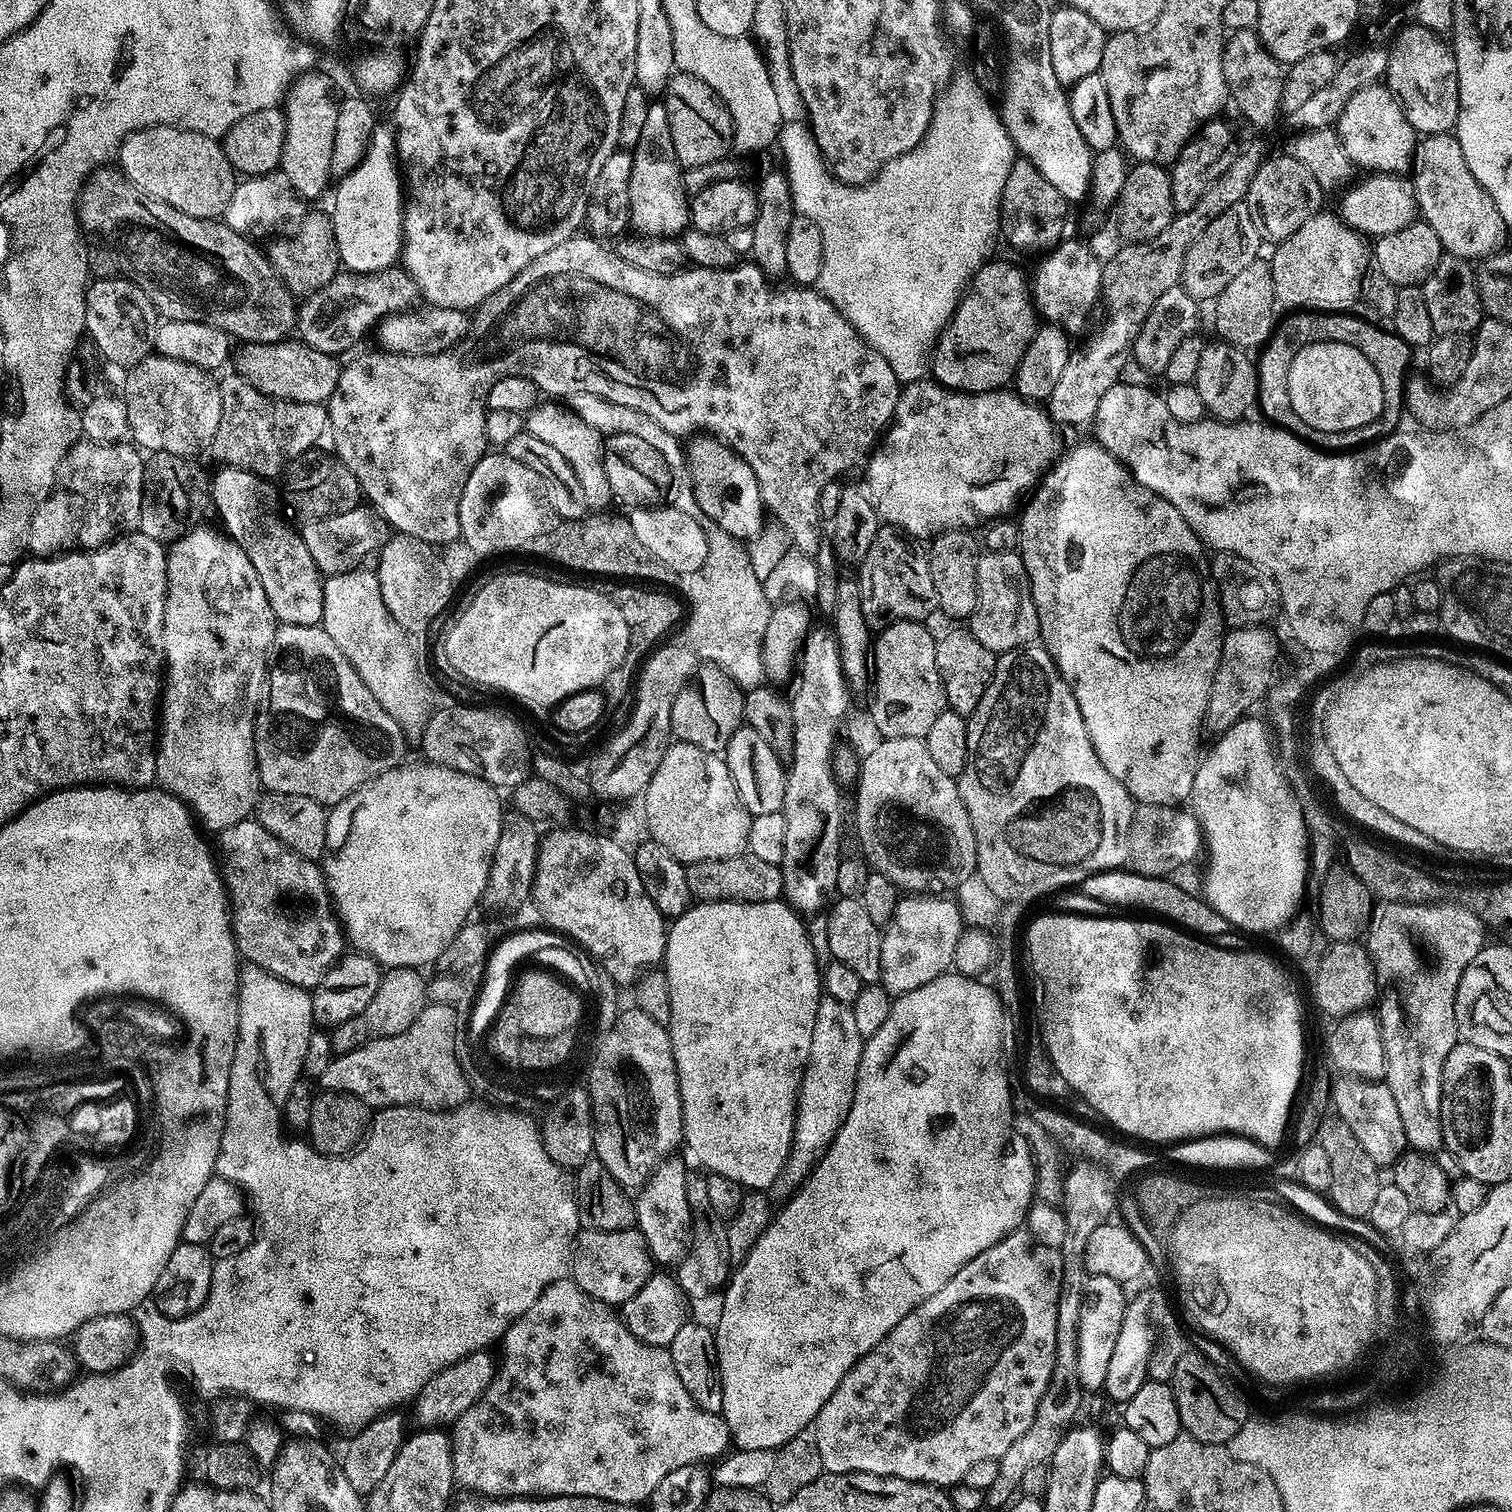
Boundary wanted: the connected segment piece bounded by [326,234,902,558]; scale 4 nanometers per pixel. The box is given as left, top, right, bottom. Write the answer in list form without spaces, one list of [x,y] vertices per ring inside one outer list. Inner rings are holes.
[[[577,234],[571,236],[566,242],[562,242],[562,246],[554,246],[554,250],[546,250],[546,254],[542,254],[542,258],[534,258],[534,262],[530,262],[530,266],[526,266],[526,270],[522,270],[517,274],[512,281],[502,290],[498,290],[491,298],[484,301],[480,305],[478,311],[475,313],[474,321],[471,323],[470,338],[465,338],[460,341],[456,347],[446,350],[442,354],[434,354],[433,356],[403,356],[397,352],[386,352],[383,350],[375,350],[376,352],[368,352],[365,356],[360,356],[357,360],[352,360],[349,364],[345,363],[340,369],[340,377],[338,378],[338,386],[334,386],[334,394],[326,402],[328,409],[328,422],[330,425],[330,440],[332,436],[332,444],[336,447],[334,452],[335,459],[346,466],[346,470],[350,470],[350,474],[354,474],[354,478],[358,478],[358,486],[360,487],[363,499],[367,501],[371,507],[376,509],[376,513],[386,521],[389,529],[401,532],[402,534],[410,534],[410,538],[418,538],[422,542],[431,544],[433,546],[441,546],[440,544],[452,544],[455,540],[461,539],[460,535],[460,515],[458,514],[458,506],[462,498],[462,490],[466,486],[466,478],[470,478],[470,470],[474,470],[474,466],[478,466],[478,462],[486,455],[486,449],[489,447],[488,439],[484,437],[484,414],[486,411],[486,401],[488,398],[488,391],[490,386],[494,386],[494,382],[498,382],[498,378],[506,378],[509,374],[514,376],[521,376],[530,382],[534,382],[541,393],[548,392],[552,398],[567,398],[570,394],[598,394],[598,398],[606,398],[610,402],[614,402],[618,406],[630,406],[636,408],[642,414],[646,414],[650,418],[654,418],[654,422],[658,422],[658,426],[662,426],[662,430],[666,430],[671,436],[677,438],[685,438],[691,432],[698,432],[700,434],[705,428],[709,437],[715,438],[721,444],[725,444],[731,448],[737,456],[741,456],[746,462],[746,466],[750,466],[750,470],[754,470],[754,478],[758,478],[758,490],[764,499],[764,507],[770,513],[777,525],[786,530],[786,534],[790,538],[792,547],[797,548],[802,554],[806,554],[813,558],[819,557],[820,552],[820,524],[822,525],[822,517],[819,508],[819,494],[822,488],[827,483],[835,481],[837,478],[843,477],[843,472],[848,472],[851,468],[856,468],[867,461],[870,453],[877,447],[878,441],[881,439],[882,433],[891,425],[892,417],[896,414],[896,407],[898,406],[898,398],[902,391],[902,385],[894,374],[894,370],[890,370],[890,362],[886,362],[886,358],[882,358],[882,354],[878,354],[878,350],[874,350],[874,346],[870,346],[858,334],[858,330],[848,319],[840,313],[836,307],[830,308],[788,308],[788,286],[778,286],[778,288],[771,288],[769,277],[761,270],[759,265],[751,262],[737,262],[731,268],[724,269],[706,269],[695,266],[685,267],[683,270],[672,271],[670,273],[650,273],[644,269],[635,268],[635,266],[627,264],[617,255],[610,247],[603,248],[601,241],[591,234]],[[495,332],[508,332],[508,340],[512,343],[512,349],[508,352],[508,357],[505,358],[504,364],[500,360],[480,360],[483,356],[488,356],[492,352],[491,336]],[[539,356],[544,356],[544,368],[528,368],[528,360],[536,360]]]

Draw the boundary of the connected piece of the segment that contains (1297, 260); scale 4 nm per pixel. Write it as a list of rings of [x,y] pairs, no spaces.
[[[1321,210],[1310,217],[1302,226],[1290,234],[1288,238],[1277,243],[1272,249],[1270,263],[1274,278],[1274,294],[1276,303],[1284,310],[1303,310],[1306,312],[1348,312],[1361,299],[1360,283],[1364,281],[1364,273],[1370,268],[1370,248],[1365,237],[1349,227],[1339,215]]]

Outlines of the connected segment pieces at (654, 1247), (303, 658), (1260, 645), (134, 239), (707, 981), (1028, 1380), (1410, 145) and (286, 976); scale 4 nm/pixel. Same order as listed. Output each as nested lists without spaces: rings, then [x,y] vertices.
[[[676,1159],[665,1160],[634,1196],[635,1227],[646,1238],[646,1246],[657,1265],[679,1266],[692,1248],[692,1211],[690,1202],[686,1202],[686,1178],[690,1172],[689,1169],[684,1169],[682,1161]]]
[[[280,624],[274,634],[272,652],[284,657],[277,664],[275,661],[271,667],[264,685],[264,698],[260,702],[260,709],[256,711],[256,768],[260,771],[260,783],[267,791],[278,794],[302,794],[302,798],[314,798],[314,802],[331,806],[342,802],[350,794],[354,794],[363,784],[369,784],[374,778],[386,774],[386,770],[394,770],[405,763],[407,756],[404,755],[408,752],[409,741],[403,730],[398,726],[398,722],[394,722],[394,718],[390,718],[390,714],[386,714],[386,710],[382,710],[382,706],[378,706],[378,698],[374,698],[374,694],[370,694],[370,690],[366,690],[366,682],[362,682],[362,678],[358,678],[358,674],[354,670],[354,666],[350,666],[346,654],[342,654],[342,650],[338,650],[338,646],[334,646],[334,638],[330,638],[330,634],[326,634],[326,630],[322,626],[314,628]]]
[[[1234,628],[1225,635],[1224,652],[1220,655],[1220,665],[1210,686],[1210,698],[1206,702],[1203,731],[1219,738],[1242,719],[1256,703],[1267,697],[1274,684],[1272,667],[1276,664],[1276,640],[1267,629]]]
[[[97,170],[84,181],[78,219],[87,231],[89,228],[97,232],[100,235],[97,237],[122,257],[126,268],[132,271],[132,283],[150,298],[164,320],[209,324],[244,344],[276,344],[297,331],[297,301],[273,268],[271,259],[252,245],[255,243],[230,230],[223,222],[190,218],[190,214],[182,214],[172,206],[145,199],[123,175],[104,171]]]
[[[783,899],[753,904],[740,904],[736,900],[693,903],[682,915],[671,921],[662,971],[670,982],[670,1022],[666,1027],[678,1070],[684,1118],[684,1144],[696,1155],[697,1162],[708,1168],[704,1170],[709,1173],[723,1174],[725,1178],[731,1178],[746,1190],[771,1189],[782,1174],[792,1150],[792,1139],[796,1130],[796,1103],[800,1098],[804,1068],[810,1058],[810,1042],[814,1042],[814,1016],[818,1014],[818,1006],[822,999],[822,966],[816,960],[814,946],[810,946],[805,921],[801,913]]]
[[[1017,1230],[1011,1232],[1006,1238],[1002,1238],[990,1250],[982,1250],[978,1258],[966,1262],[938,1294],[926,1298],[870,1354],[866,1354],[838,1382],[838,1390],[830,1394],[830,1399],[826,1401],[826,1406],[822,1406],[820,1413],[816,1415],[814,1421],[814,1431],[818,1442],[818,1454],[822,1454],[822,1466],[825,1472],[834,1474],[850,1474],[851,1472],[861,1472],[862,1474],[878,1474],[879,1476],[893,1476],[902,1478],[918,1484],[933,1484],[935,1488],[951,1489],[959,1485],[964,1479],[966,1470],[970,1466],[975,1466],[978,1462],[987,1460],[998,1461],[1000,1456],[1006,1454],[1006,1450],[1013,1446],[1028,1430],[1035,1420],[1039,1403],[1042,1402],[1043,1395],[1050,1387],[1051,1375],[1054,1374],[1055,1366],[1055,1335],[1058,1323],[1058,1300],[1059,1290],[1062,1286],[1062,1258],[1058,1248],[1051,1249],[1050,1246],[1042,1246],[1036,1242],[1027,1230]]]
[[[1377,82],[1358,90],[1358,94],[1346,102],[1346,110],[1342,110],[1340,115],[1338,131],[1342,146],[1346,146],[1346,154],[1350,154],[1357,169],[1368,168],[1364,170],[1393,174],[1409,171],[1412,154],[1418,143],[1418,133],[1410,126],[1403,104],[1383,83]]]
[[[255,818],[226,826],[226,830],[219,833],[218,840],[224,847],[222,875],[228,890],[237,952],[247,963],[256,964],[298,988],[315,989],[346,952],[346,932],[337,917],[332,897],[328,895],[323,867],[317,861],[307,860],[289,850]]]

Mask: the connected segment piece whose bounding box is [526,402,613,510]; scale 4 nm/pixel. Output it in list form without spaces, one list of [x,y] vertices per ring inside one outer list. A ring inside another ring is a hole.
[[[544,402],[538,404],[526,416],[526,431],[534,434],[541,442],[546,442],[552,449],[562,453],[562,458],[570,462],[574,474],[578,474],[578,482],[582,482],[582,490],[586,493],[586,502],[589,509],[604,510],[607,504],[613,503],[610,482],[606,482],[606,470],[604,469],[604,441],[602,434],[594,430],[594,426],[586,426],[570,408],[561,403],[553,403],[550,406]]]

